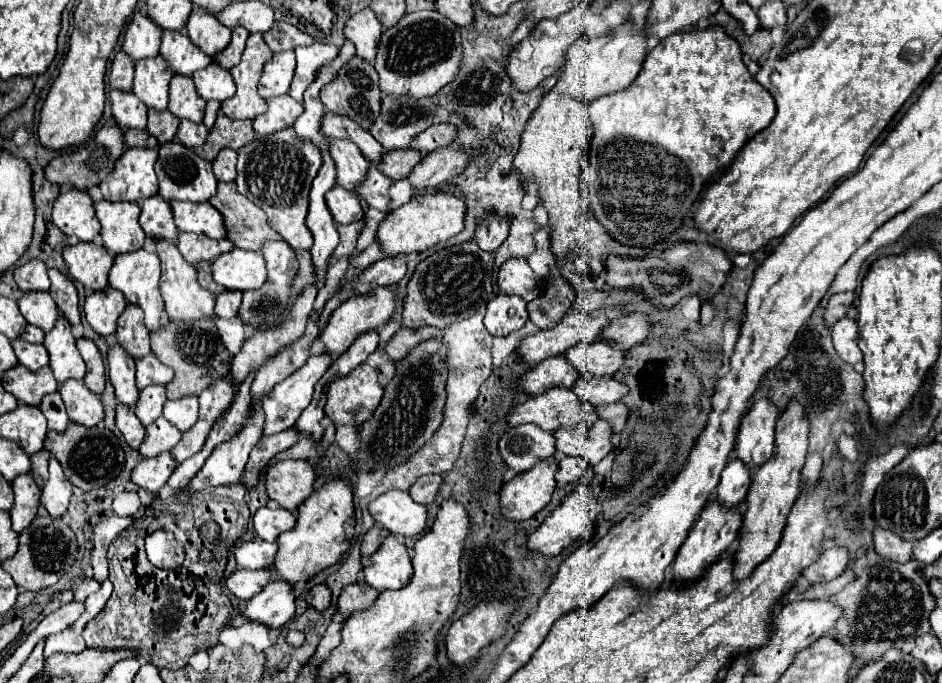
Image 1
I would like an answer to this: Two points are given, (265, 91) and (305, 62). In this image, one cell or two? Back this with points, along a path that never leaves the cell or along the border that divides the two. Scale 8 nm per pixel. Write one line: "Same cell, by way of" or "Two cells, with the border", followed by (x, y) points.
Two cells, with the border (288, 93), (296, 69), (296, 59), (294, 51)

